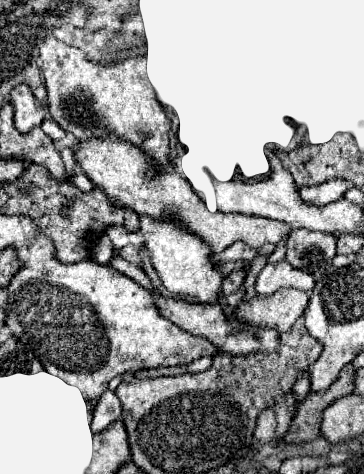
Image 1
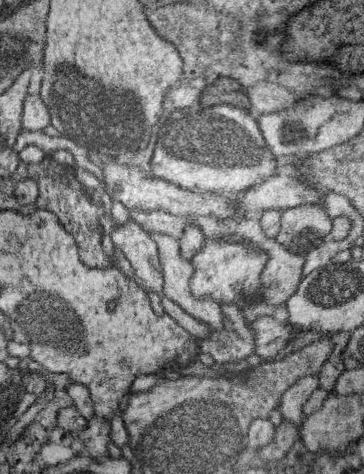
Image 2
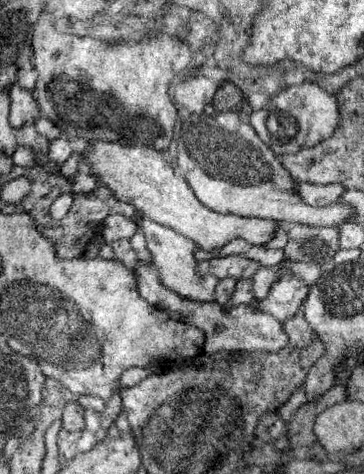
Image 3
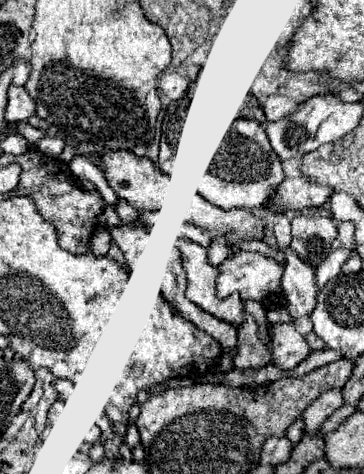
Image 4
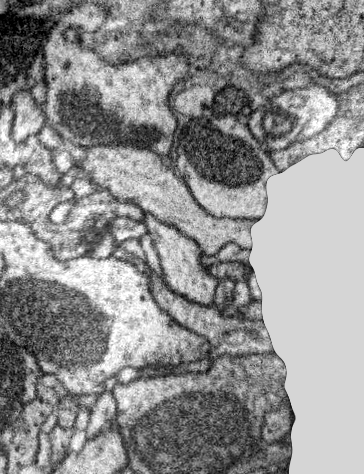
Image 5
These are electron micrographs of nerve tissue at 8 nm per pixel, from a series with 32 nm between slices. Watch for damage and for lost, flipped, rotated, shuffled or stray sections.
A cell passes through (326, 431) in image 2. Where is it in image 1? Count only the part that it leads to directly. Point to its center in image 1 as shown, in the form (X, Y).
(352, 416)

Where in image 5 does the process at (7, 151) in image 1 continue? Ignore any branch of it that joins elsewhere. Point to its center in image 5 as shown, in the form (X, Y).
(5, 154)

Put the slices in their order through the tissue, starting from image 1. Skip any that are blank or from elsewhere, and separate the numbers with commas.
1, 5, 3, 4, 2

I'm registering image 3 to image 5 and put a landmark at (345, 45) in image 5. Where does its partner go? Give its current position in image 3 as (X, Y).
(327, 36)

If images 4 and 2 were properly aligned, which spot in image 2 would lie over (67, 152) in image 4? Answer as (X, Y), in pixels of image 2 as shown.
(75, 161)

